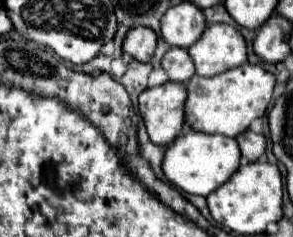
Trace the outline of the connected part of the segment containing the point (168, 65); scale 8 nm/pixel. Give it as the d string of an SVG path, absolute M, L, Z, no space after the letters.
M172 47L162 57L162 69L168 73L168 79L176 83L186 83L194 75L192 57L188 55L186 49L178 49L178 47Z

